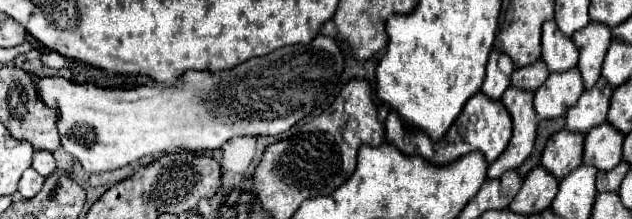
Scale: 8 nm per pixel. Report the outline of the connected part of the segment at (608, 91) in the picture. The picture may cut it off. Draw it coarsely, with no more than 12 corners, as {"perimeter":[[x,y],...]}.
{"perimeter":[[605,78],[569,108],[565,126],[589,132],[605,122],[613,88]]}

